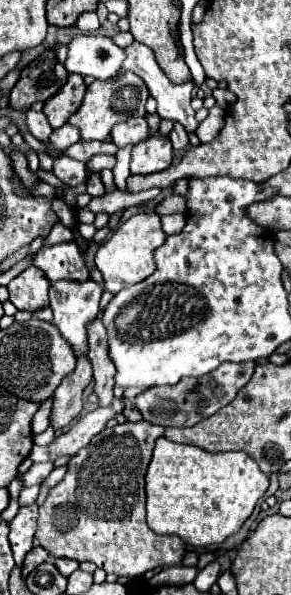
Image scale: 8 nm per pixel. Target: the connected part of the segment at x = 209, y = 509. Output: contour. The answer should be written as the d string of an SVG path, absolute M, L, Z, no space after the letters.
M160 437L146 471L146 521L158 535L178 535L188 545L222 543L252 515L270 481L244 451L208 453Z

